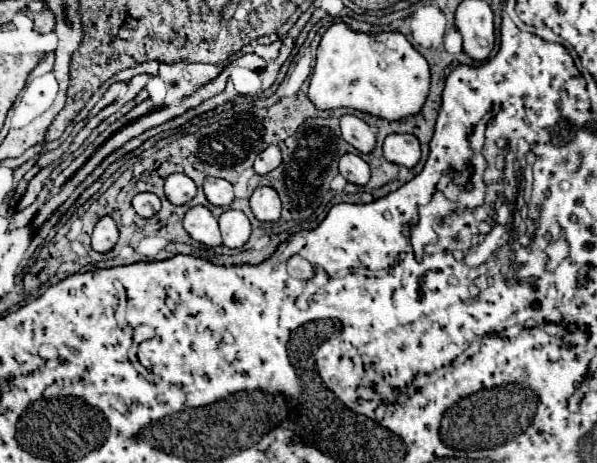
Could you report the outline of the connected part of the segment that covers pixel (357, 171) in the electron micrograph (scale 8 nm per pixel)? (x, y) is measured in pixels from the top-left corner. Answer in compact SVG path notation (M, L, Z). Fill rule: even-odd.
M345 153L339 159L339 173L357 185L365 185L369 181L369 165L357 153Z

